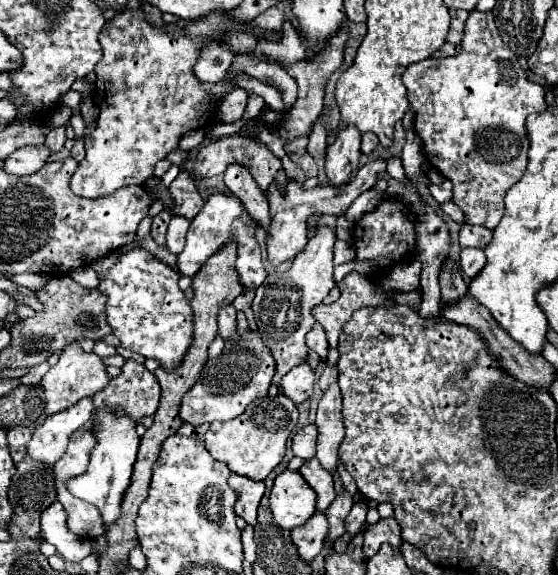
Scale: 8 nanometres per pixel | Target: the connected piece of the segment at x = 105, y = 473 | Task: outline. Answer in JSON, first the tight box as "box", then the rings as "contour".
{"box":[66,409,140,525],"contour":[[[108,409],[98,411],[96,421],[98,421],[98,427],[96,427],[94,435],[96,435],[98,443],[90,451],[88,469],[84,471],[84,475],[68,479],[66,487],[74,497],[80,497],[80,499],[96,505],[100,509],[102,523],[112,525],[116,519],[120,519],[124,493],[128,491],[130,481],[132,481],[132,467],[136,463],[136,451],[138,451],[140,439],[136,435],[132,419],[126,419],[120,413],[110,413]]]}

